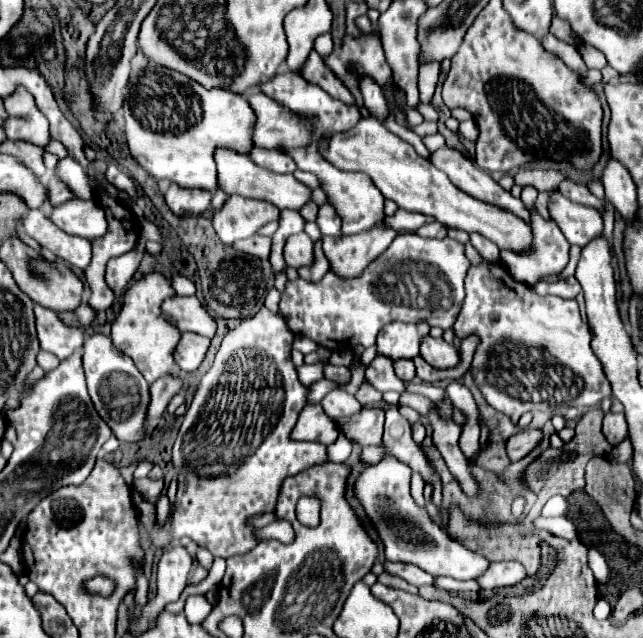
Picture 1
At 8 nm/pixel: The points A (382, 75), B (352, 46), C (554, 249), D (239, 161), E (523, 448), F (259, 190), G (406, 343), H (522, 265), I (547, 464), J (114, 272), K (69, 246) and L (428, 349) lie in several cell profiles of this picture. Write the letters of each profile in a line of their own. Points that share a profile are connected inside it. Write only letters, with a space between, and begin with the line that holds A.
A B
C H
D F
E
G
I
J
K
L

